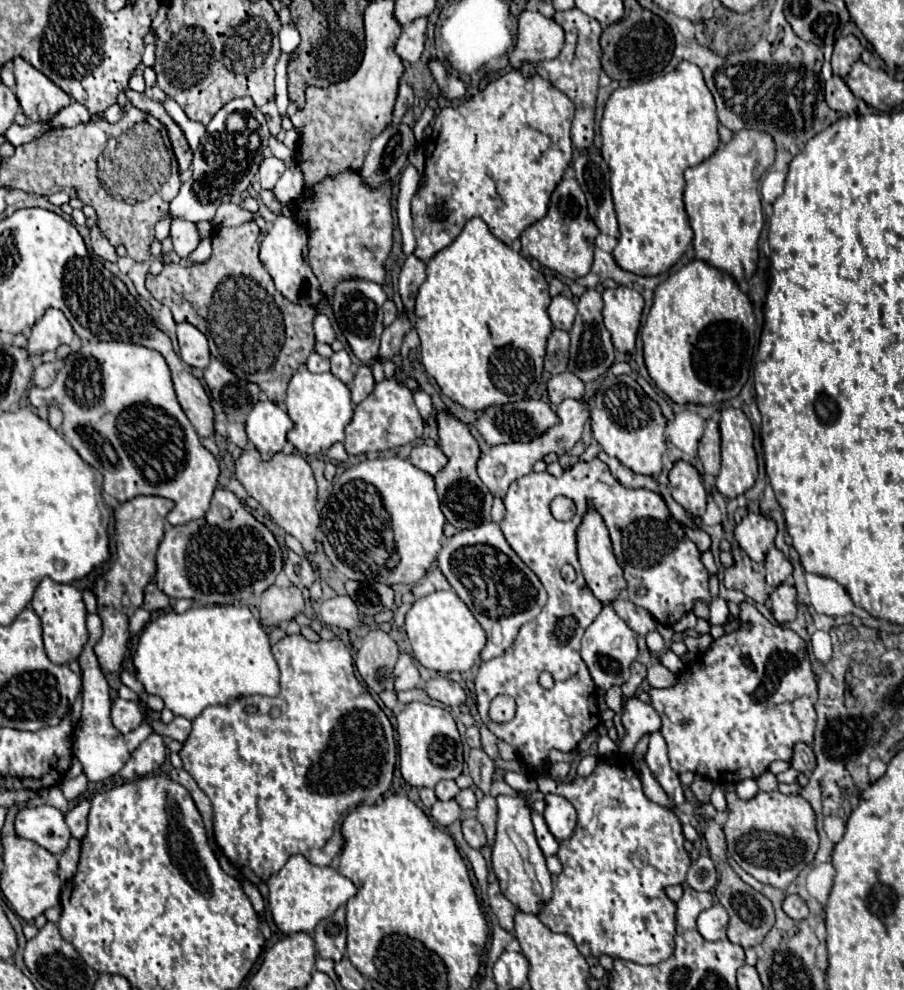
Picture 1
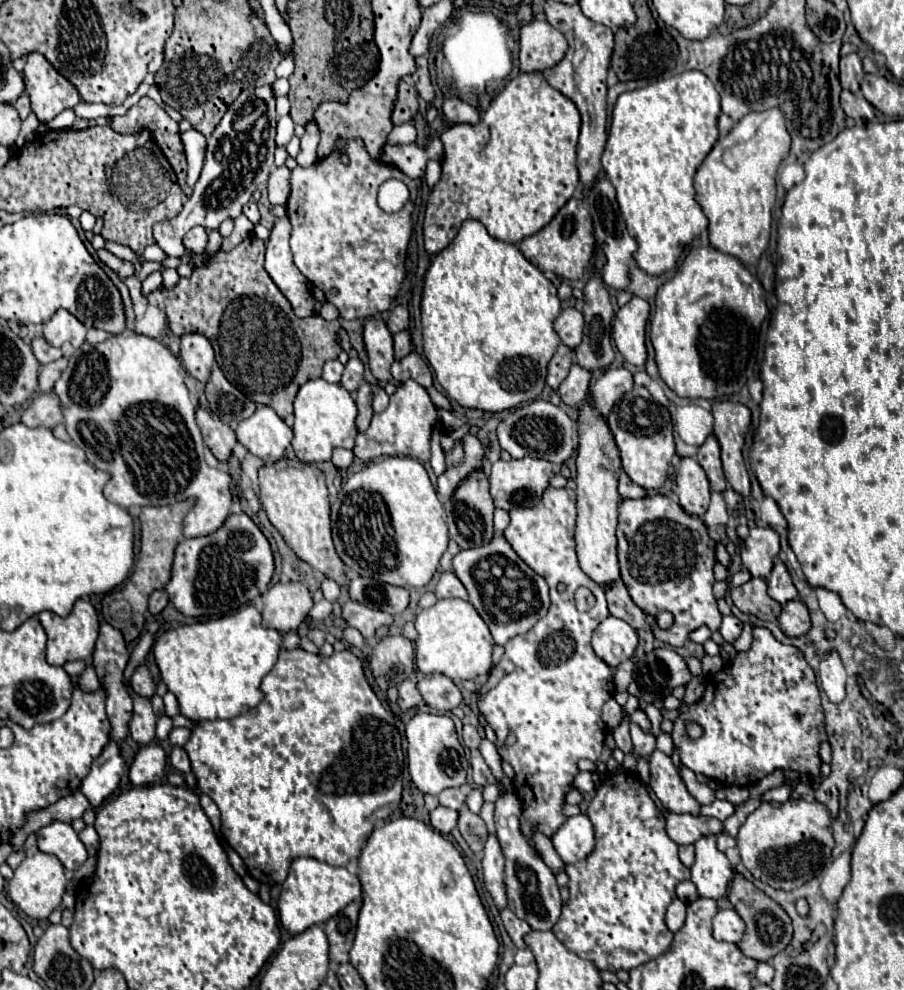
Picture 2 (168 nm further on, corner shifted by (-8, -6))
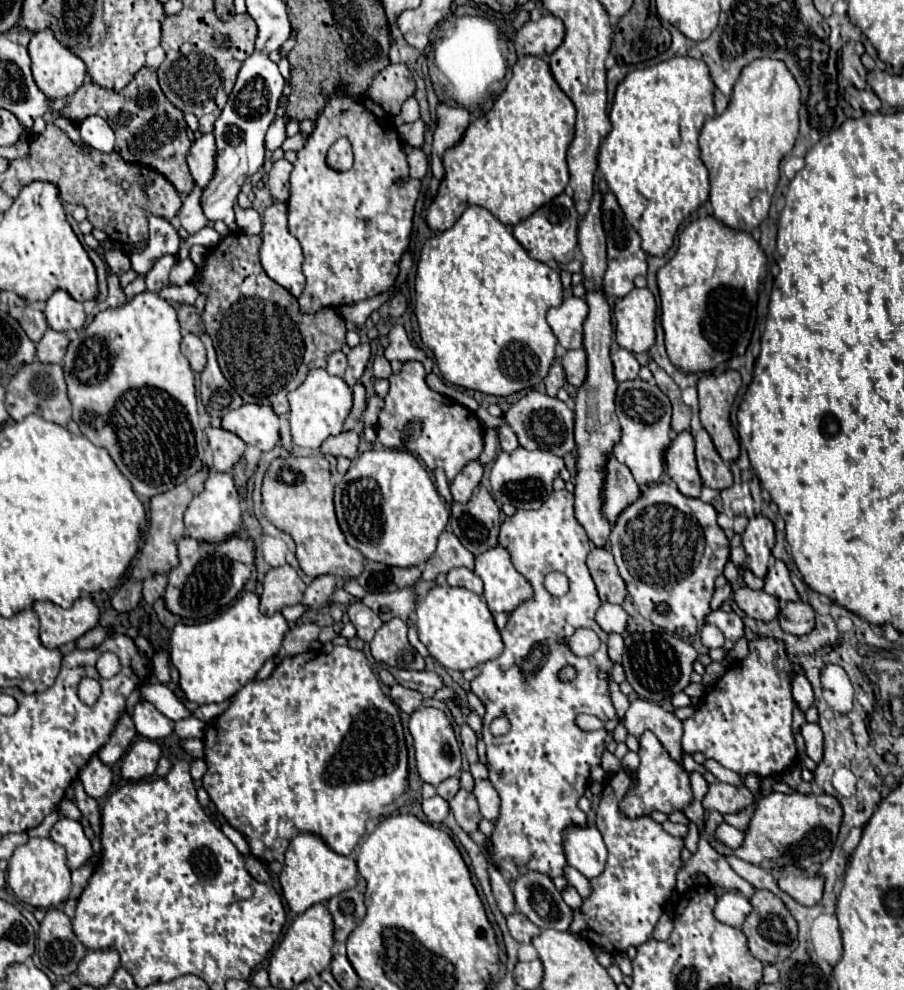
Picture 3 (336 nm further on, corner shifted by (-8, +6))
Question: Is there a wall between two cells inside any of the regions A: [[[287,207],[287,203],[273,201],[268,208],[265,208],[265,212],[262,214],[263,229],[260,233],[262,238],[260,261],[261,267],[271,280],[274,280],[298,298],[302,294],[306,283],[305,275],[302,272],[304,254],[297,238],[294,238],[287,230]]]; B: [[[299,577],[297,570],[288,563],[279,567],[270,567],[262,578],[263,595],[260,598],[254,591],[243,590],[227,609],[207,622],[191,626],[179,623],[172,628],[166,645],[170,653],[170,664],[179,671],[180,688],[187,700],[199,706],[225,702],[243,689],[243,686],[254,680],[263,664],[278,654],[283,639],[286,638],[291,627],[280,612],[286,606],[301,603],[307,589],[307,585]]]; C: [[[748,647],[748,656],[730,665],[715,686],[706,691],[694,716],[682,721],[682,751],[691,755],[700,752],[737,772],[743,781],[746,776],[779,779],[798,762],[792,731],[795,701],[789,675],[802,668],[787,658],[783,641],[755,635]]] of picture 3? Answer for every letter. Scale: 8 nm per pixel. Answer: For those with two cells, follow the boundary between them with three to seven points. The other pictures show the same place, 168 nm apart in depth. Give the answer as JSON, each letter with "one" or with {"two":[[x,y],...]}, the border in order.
{"A":"one","B":{"two":[[260,598],[259,608],[264,613],[279,613]]},"C":"one"}

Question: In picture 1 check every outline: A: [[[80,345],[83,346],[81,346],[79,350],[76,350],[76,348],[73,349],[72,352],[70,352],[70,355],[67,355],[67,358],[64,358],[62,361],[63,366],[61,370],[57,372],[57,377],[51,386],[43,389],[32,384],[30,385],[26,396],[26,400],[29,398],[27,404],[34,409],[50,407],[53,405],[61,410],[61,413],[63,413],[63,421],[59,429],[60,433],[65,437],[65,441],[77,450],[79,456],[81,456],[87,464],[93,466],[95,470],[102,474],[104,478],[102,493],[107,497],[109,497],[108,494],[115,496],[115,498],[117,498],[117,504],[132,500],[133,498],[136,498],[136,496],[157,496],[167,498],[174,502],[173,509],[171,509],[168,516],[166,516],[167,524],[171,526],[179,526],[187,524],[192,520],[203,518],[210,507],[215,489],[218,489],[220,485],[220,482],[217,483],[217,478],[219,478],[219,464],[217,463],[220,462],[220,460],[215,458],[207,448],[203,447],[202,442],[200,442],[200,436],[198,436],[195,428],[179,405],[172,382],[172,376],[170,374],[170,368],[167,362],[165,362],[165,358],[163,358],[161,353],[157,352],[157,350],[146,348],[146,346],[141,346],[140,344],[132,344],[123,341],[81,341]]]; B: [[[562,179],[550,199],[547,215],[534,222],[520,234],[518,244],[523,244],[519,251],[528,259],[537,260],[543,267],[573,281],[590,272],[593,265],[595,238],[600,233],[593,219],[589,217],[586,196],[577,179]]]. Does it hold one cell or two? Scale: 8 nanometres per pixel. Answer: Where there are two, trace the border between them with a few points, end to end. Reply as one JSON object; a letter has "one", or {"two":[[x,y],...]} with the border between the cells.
{"A":"one","B":"one"}

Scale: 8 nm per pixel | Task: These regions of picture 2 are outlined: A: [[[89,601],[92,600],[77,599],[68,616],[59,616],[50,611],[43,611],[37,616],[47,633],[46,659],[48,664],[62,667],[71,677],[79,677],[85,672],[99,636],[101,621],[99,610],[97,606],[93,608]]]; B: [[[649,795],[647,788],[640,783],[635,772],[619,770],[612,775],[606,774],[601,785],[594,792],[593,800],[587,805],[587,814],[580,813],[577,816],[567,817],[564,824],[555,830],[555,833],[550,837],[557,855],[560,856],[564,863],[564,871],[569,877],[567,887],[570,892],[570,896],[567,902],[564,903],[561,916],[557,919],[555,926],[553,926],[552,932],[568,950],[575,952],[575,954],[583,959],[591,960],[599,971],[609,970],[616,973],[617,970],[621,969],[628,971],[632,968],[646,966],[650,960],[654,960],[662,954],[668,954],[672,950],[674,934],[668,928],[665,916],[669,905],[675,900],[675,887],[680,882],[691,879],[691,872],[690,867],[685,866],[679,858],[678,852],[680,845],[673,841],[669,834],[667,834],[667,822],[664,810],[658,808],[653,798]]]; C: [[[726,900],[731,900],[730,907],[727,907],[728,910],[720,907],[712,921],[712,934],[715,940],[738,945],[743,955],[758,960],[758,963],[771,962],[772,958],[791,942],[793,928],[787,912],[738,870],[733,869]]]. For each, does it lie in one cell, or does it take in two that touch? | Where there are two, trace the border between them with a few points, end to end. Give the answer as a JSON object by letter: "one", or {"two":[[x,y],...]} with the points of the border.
{"A":{"two":[[88,662],[84,659],[72,659],[67,661],[62,667]]},"B":{"two":[[586,814],[592,826],[594,845],[586,856],[578,861],[569,862],[564,865]]},"C":{"two":[[730,907],[744,924],[744,931],[738,944]]}}

